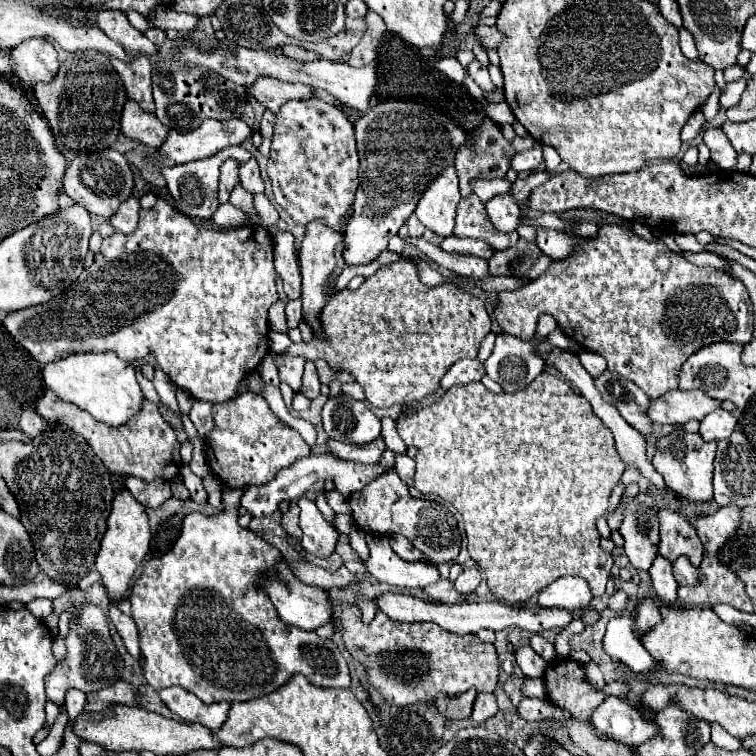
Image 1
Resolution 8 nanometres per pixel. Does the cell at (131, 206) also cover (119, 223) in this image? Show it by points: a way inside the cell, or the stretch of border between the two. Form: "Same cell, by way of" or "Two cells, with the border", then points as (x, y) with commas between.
Same cell, by way of (127, 215)

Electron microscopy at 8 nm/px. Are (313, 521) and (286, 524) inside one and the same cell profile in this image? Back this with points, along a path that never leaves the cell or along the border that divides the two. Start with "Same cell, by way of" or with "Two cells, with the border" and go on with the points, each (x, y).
Two cells, with the border (296, 501), (298, 507), (300, 508), (299, 526), (302, 530), (301, 539)

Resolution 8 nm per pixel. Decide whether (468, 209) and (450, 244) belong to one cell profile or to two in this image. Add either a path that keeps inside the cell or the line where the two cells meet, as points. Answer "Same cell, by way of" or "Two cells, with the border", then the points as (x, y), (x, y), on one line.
Two cells, with the border (452, 235), (456, 236), (457, 238), (473, 238), (477, 240), (482, 240), (483, 242), (489, 244), (489, 246), (491, 246), (494, 251)

